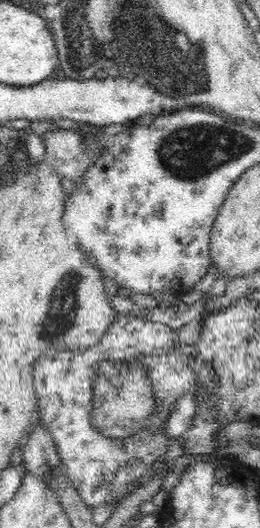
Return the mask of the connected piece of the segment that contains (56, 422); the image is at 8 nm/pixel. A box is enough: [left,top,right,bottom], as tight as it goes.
[34,314,198,512]

